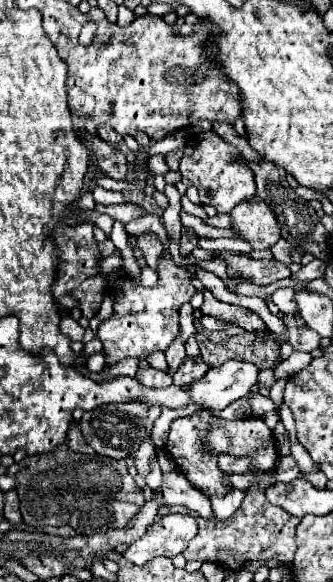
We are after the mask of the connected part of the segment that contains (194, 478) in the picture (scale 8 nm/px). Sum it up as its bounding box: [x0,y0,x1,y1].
[166,410,278,498]

